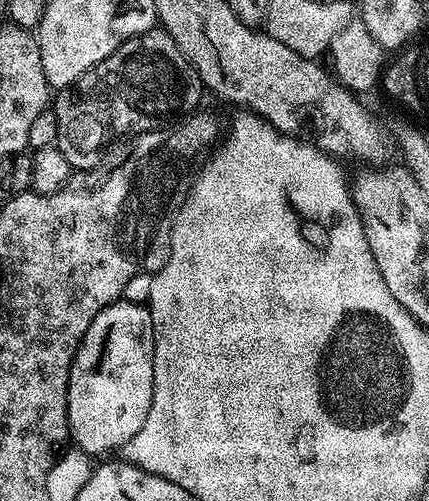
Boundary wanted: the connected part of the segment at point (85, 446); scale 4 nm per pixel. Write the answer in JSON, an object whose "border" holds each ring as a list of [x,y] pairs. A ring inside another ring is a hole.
{"border":[[[120,299],[102,309],[89,323],[85,339],[79,344],[77,355],[69,371],[67,384],[67,418],[71,428],[70,440],[89,455],[120,450],[145,423],[153,403],[153,355],[155,354],[155,328],[150,308]]]}

